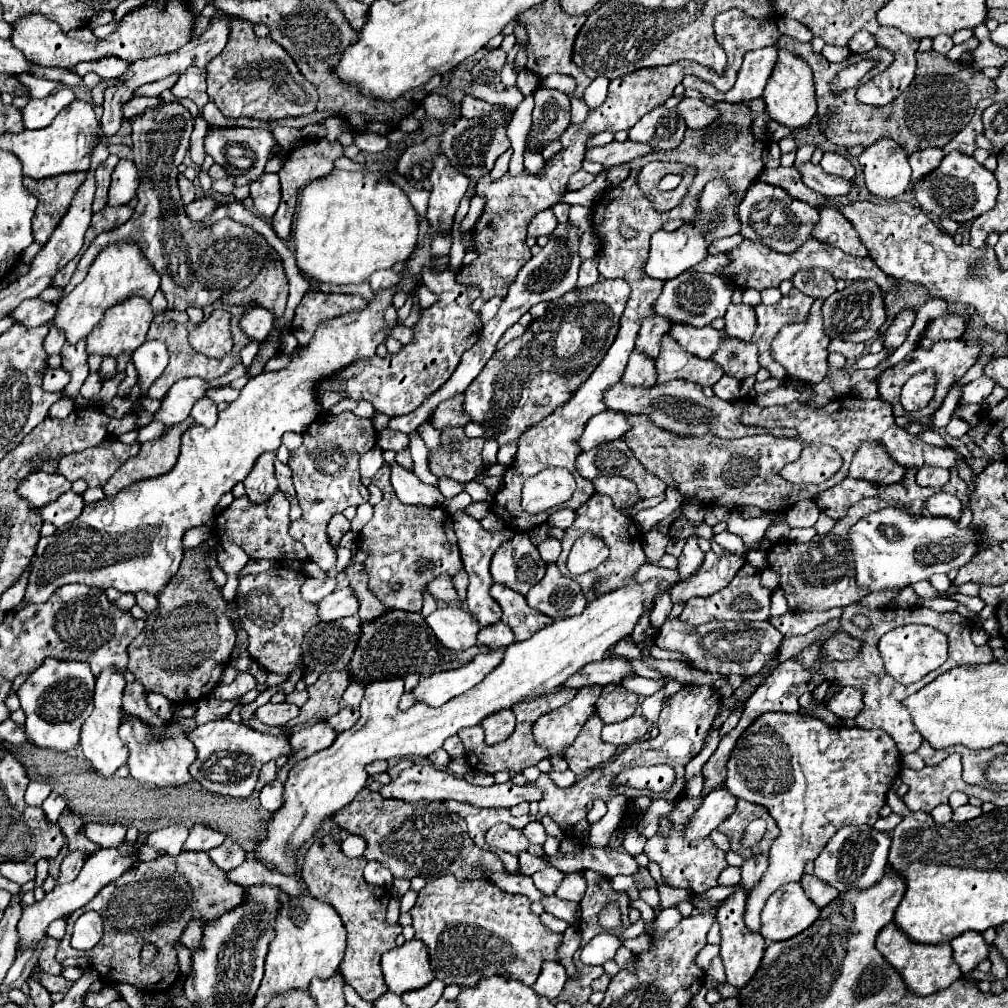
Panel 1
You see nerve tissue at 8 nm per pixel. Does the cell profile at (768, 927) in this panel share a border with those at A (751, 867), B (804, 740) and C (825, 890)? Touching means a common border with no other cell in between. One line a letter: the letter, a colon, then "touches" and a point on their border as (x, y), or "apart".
A: apart
B: touches (769, 897)
C: touches (807, 896)

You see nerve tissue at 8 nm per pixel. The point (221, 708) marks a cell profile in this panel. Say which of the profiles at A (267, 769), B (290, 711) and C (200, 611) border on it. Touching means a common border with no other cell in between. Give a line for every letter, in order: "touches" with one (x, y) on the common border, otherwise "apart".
A: apart
B: apart
C: touches (203, 697)

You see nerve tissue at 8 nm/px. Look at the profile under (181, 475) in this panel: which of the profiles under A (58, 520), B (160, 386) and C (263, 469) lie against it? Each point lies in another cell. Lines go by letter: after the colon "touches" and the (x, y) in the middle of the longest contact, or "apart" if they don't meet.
A: touches (72, 520)
B: apart
C: touches (255, 461)

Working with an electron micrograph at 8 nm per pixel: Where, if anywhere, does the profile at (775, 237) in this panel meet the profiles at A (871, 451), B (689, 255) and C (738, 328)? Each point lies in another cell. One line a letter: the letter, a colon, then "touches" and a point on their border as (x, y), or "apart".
A: apart
B: touches (739, 218)
C: apart

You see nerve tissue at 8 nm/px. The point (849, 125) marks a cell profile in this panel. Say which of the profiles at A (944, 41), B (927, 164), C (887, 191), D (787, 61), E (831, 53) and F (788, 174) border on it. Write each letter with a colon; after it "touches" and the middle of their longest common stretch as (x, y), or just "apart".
A: touches (938, 52)
B: touches (924, 148)
C: touches (892, 139)
D: touches (811, 72)
E: touches (834, 61)
F: apart

